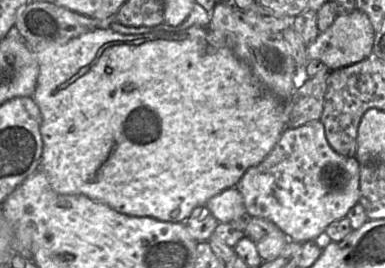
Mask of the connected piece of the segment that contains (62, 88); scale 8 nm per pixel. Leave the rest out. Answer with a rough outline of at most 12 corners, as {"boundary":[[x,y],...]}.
{"boundary":[[208,28],[34,52],[55,192],[185,222],[287,129]]}

